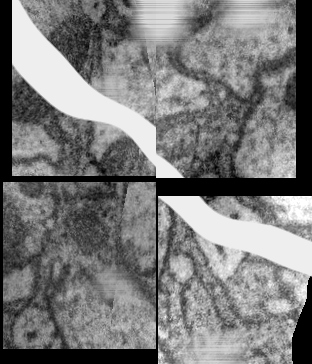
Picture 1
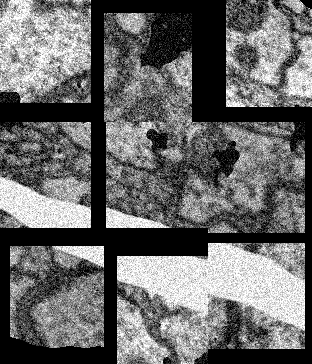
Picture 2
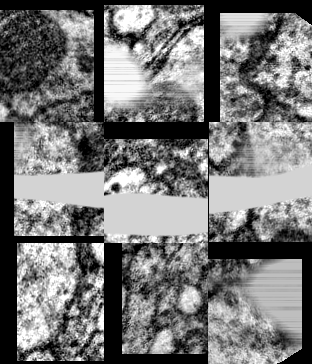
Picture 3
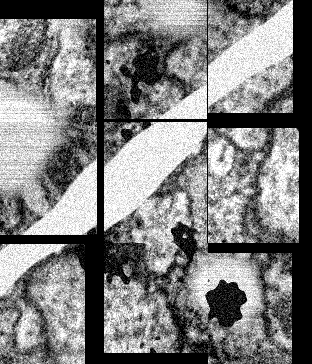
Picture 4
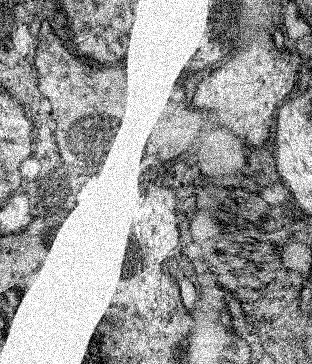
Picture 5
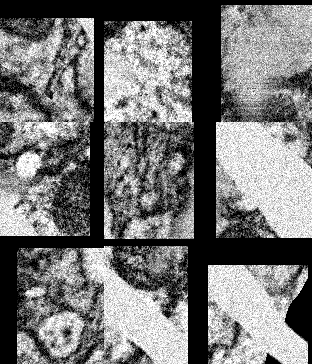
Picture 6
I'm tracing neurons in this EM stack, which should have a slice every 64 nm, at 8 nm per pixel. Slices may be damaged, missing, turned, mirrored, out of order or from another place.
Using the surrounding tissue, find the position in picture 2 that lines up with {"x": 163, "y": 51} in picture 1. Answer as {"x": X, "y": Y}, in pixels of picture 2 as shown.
{"x": 237, "y": 213}

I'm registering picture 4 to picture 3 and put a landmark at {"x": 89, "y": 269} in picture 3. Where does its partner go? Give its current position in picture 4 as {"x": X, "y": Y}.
{"x": 165, "y": 287}

